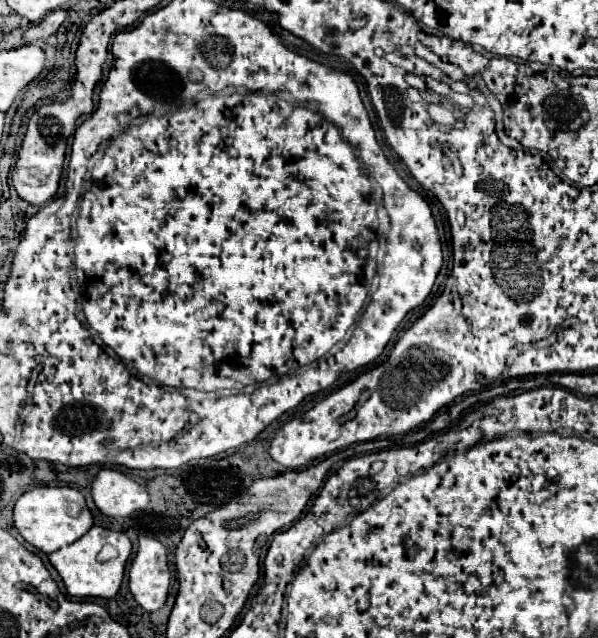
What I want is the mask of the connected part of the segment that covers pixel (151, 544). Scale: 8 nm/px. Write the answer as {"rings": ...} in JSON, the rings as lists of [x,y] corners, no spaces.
{"rings":[[[139,536],[137,556],[129,570],[129,592],[137,604],[147,612],[163,608],[169,592],[169,580],[171,574],[165,546],[155,538]]]}

